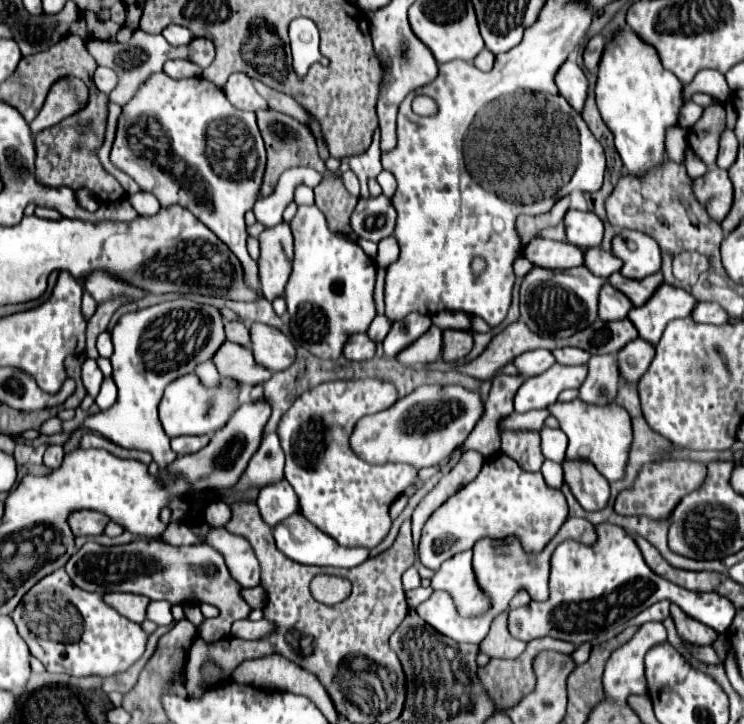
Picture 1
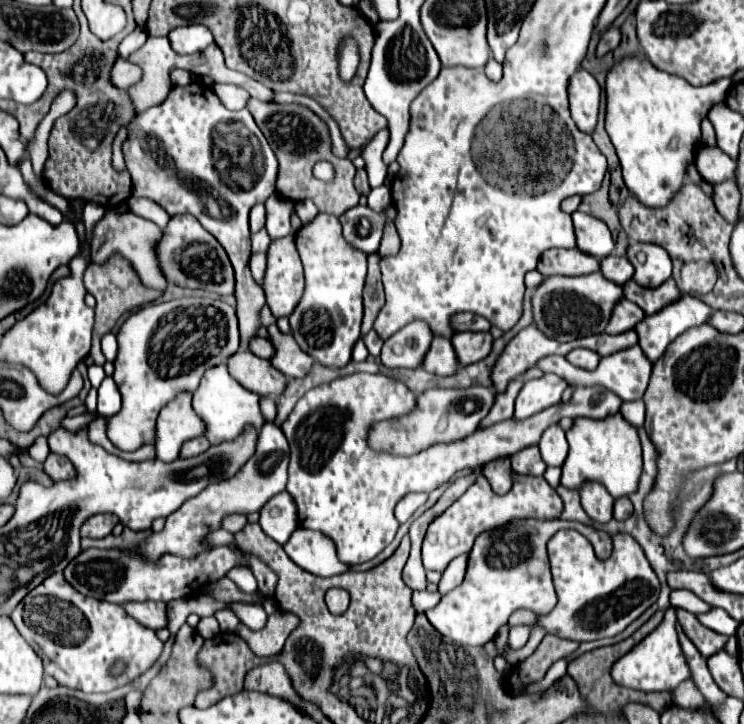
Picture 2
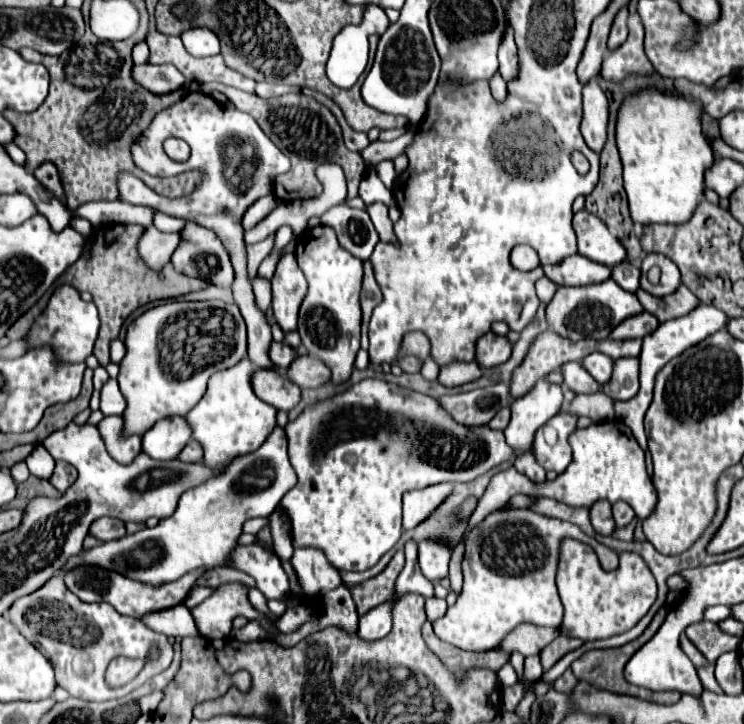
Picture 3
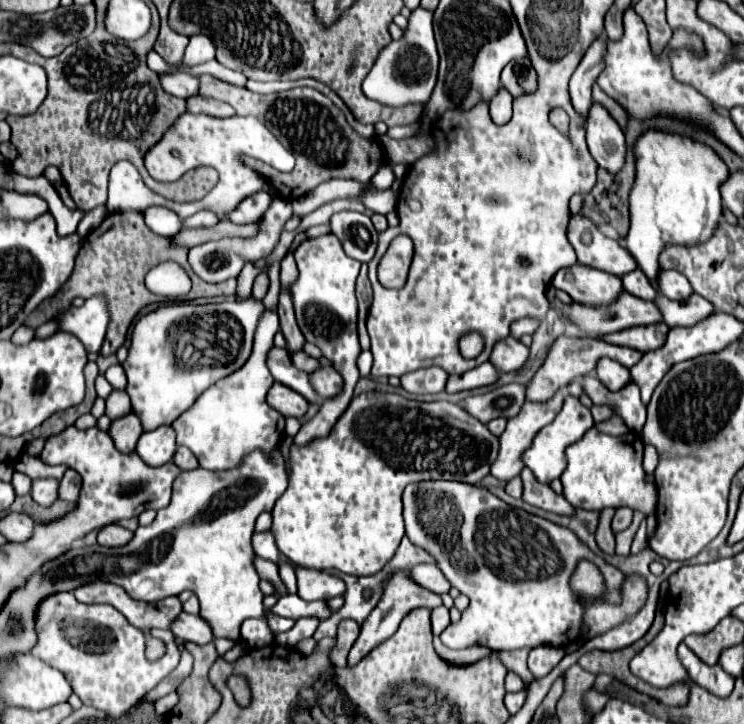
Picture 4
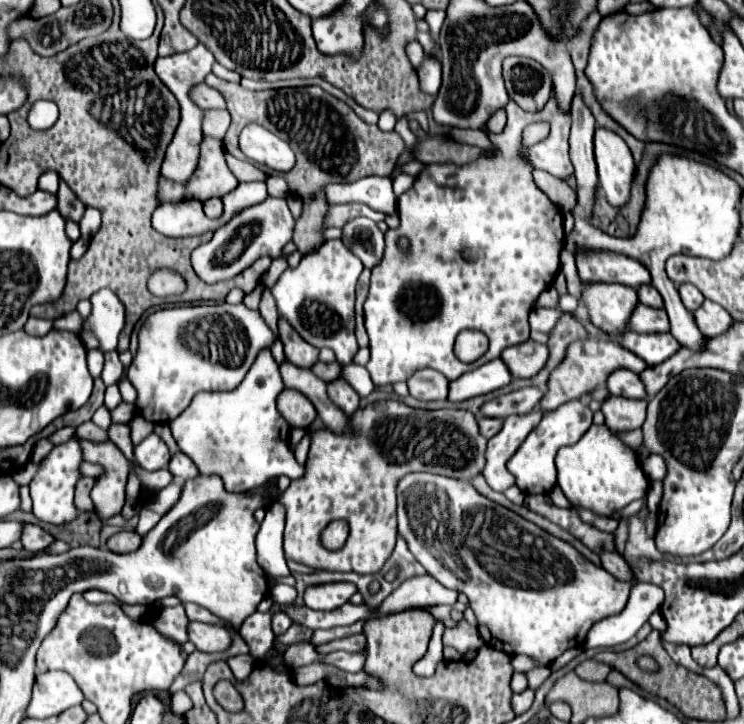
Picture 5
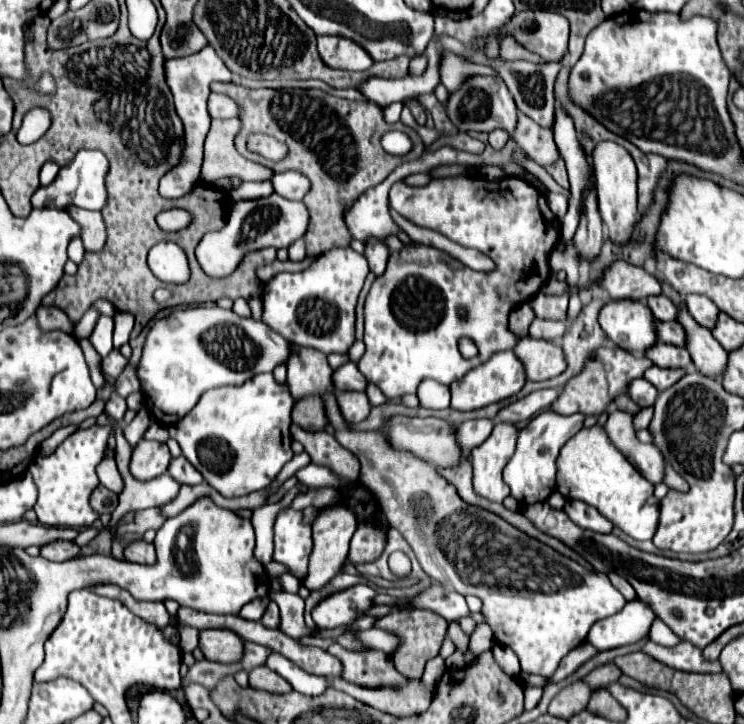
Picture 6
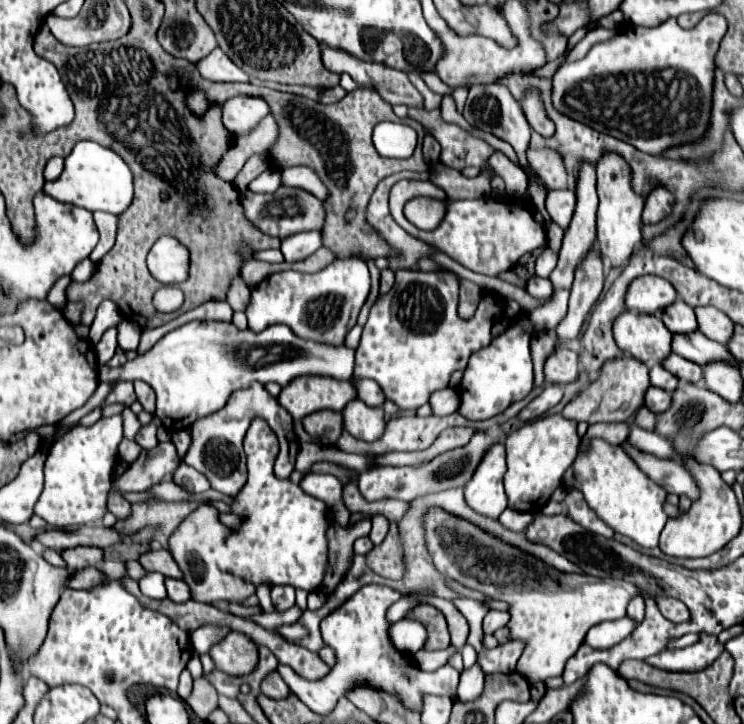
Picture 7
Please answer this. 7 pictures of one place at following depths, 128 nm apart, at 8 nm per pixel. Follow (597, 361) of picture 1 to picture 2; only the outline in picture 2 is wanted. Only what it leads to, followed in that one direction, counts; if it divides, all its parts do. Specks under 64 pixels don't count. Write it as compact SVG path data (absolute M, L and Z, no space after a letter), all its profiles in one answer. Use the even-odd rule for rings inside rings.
M352 374L336 378L328 384L308 390L286 422L280 426L290 444L288 486L298 506L298 524L318 530L334 540L338 556L346 564L362 564L382 552L398 530L394 506L410 492L430 492L444 482L450 482L456 472L466 468L482 468L496 458L512 456L514 452L538 444L542 432L560 418L606 418L620 410L620 396L612 390L596 386L576 386L570 402L554 404L526 420L502 420L484 430L476 430L466 440L428 448L416 456L392 456L372 452L366 444L368 428L374 422L390 420L408 414L416 404L416 394L382 374Z

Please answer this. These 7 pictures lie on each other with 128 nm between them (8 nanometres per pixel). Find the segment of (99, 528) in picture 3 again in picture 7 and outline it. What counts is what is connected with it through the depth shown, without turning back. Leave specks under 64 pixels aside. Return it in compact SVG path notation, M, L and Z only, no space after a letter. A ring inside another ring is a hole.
M162 548L162 550L150 550L138 558L138 562L144 566L148 572L160 572L168 578L180 578L180 570L176 568L176 562L172 556Z

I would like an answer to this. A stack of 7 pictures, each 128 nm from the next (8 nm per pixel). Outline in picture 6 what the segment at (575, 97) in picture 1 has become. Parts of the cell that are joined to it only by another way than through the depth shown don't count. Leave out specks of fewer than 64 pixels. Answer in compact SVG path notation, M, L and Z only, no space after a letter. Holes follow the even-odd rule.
M610 140L598 142L592 154L594 178L596 178L596 192L598 192L598 206L600 216L608 226L608 238L616 244L626 244L634 224L638 222L638 208L636 208L636 178L634 178L634 160L630 152Z

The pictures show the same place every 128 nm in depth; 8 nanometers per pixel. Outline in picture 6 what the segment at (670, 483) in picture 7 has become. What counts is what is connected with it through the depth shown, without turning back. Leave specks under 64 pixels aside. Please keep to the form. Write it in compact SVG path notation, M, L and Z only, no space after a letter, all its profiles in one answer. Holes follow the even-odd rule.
M616 410L608 414L606 420L606 434L612 440L612 444L632 462L632 466L638 468L638 472L650 480L652 484L662 482L664 476L664 458L660 456L660 450L654 444L642 444L634 434L634 414Z

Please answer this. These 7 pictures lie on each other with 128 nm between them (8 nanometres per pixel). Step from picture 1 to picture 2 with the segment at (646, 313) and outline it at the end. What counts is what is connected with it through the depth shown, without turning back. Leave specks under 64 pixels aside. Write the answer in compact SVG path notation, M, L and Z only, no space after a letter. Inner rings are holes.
M682 294L674 304L668 304L664 310L644 316L640 324L636 324L634 330L640 338L640 348L650 362L656 362L662 356L664 348L668 348L668 344L680 336L680 332L708 322L710 314L712 308L706 306L700 298Z

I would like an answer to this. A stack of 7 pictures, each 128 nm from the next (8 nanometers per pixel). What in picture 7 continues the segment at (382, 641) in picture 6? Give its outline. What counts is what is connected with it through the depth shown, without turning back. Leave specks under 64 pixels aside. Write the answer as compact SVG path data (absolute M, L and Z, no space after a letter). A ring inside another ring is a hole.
M400 620L390 624L388 636L390 642L396 646L396 650L406 654L416 654L426 642L426 630L416 620Z

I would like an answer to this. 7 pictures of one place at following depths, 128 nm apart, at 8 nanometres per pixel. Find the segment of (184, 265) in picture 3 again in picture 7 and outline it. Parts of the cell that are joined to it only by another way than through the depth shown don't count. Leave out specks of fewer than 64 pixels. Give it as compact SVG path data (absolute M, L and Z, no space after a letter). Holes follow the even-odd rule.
M280 186L274 194L254 194L254 192L246 192L240 198L240 204L244 208L244 218L256 226L258 230L262 230L268 236L274 238L288 238L292 234L298 232L308 232L308 230L320 230L324 224L324 208L322 202L316 200L312 194L298 190L298 188L284 188Z

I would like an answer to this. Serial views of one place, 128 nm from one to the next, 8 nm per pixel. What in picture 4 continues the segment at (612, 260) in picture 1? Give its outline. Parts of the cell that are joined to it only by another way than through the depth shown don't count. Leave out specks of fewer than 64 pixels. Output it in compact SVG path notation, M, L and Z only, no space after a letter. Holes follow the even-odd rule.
M640 268L624 274L622 276L622 286L624 286L626 292L630 292L630 294L634 294L638 298L644 298L644 300L654 300L654 296L656 296L654 286L644 276L644 272L640 272Z

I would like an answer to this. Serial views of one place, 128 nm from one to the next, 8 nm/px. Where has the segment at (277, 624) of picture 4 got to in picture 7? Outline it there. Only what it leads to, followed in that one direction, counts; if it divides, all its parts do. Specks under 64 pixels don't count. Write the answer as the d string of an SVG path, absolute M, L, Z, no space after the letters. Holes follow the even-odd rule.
M288 584L286 586L274 586L270 590L270 598L272 598L274 610L278 610L278 612L294 606L294 590Z

